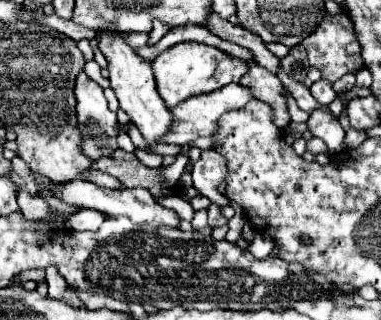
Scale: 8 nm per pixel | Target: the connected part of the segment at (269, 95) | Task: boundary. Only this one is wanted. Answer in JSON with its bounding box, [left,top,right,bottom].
[239,64,291,130]

